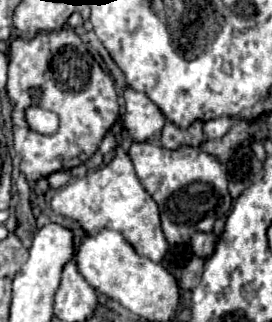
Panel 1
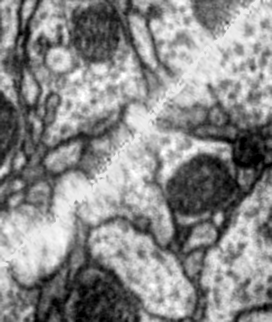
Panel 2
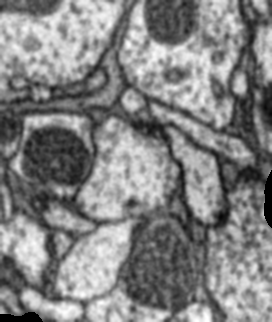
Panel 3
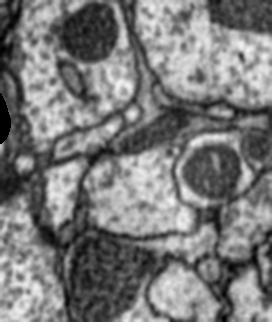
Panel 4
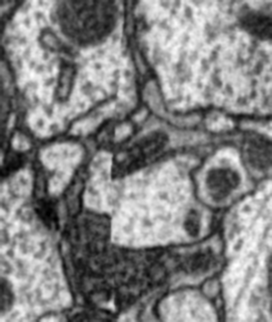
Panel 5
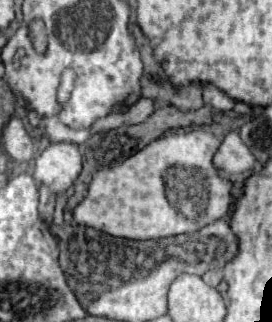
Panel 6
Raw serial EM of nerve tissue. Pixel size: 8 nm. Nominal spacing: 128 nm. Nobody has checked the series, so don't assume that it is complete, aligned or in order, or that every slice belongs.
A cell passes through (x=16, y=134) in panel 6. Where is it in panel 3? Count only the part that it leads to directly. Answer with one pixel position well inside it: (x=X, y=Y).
(x=235, y=150)

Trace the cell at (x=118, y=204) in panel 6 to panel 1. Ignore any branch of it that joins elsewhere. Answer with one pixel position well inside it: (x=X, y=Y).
(x=112, y=198)

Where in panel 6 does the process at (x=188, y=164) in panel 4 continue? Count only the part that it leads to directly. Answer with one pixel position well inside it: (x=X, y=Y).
(x=232, y=161)

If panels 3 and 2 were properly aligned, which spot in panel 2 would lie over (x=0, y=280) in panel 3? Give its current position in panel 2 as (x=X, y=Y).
(x=259, y=304)

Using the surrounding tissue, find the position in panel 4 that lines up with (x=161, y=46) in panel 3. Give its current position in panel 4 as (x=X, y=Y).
(x=99, y=67)

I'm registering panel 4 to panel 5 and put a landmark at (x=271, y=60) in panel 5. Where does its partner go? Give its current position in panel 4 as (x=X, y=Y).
(x=271, y=47)

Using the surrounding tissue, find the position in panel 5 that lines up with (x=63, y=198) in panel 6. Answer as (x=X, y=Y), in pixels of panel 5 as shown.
(x=63, y=185)

